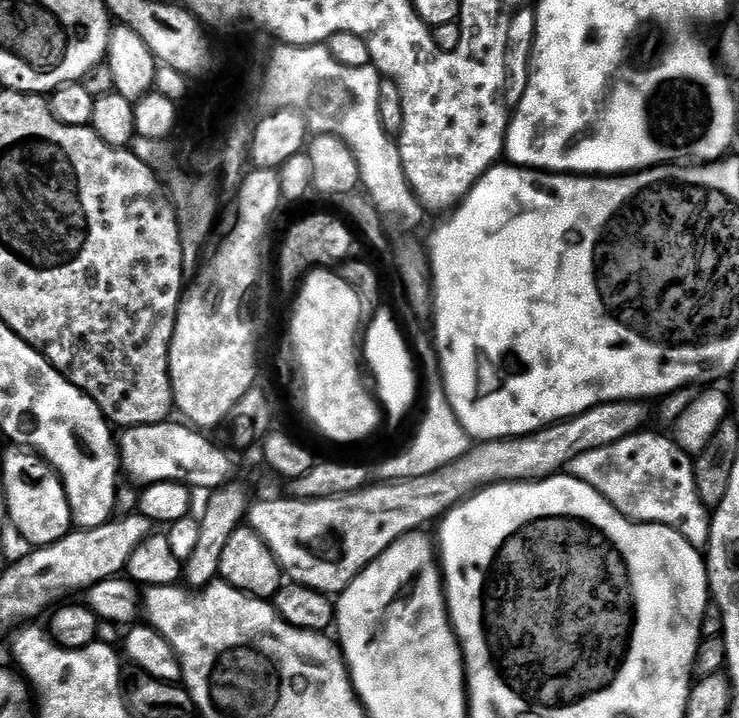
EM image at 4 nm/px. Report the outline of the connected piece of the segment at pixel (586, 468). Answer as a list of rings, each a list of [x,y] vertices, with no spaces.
[[[652,431],[635,432],[630,438],[622,438],[622,442],[614,442],[614,446],[578,454],[578,458],[568,464],[567,475],[594,486],[598,494],[605,496],[629,520],[682,526],[684,537],[692,545],[707,549],[712,521],[710,509],[698,498],[693,457],[671,435],[659,436]]]

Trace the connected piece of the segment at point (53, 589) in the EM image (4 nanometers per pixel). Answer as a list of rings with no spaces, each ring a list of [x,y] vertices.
[[[133,514],[125,520],[120,519],[113,518],[97,528],[73,530],[58,542],[32,550],[25,560],[20,560],[17,564],[15,561],[2,576],[5,614],[36,618],[39,612],[47,613],[57,602],[68,598],[63,596],[68,596],[71,592],[83,593],[98,582],[119,577],[127,569],[134,552],[154,532],[152,521],[145,516]]]

